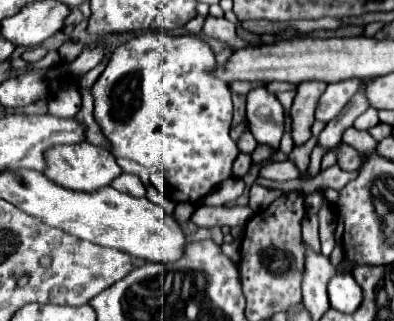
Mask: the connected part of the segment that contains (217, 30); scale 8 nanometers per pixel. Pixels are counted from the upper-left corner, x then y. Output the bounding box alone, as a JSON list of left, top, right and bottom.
[202,17,248,50]

